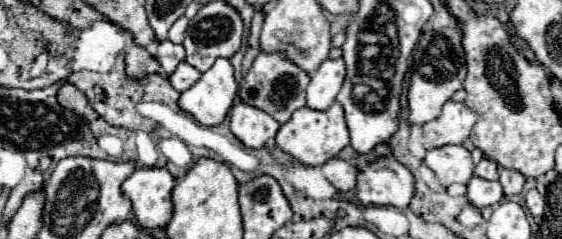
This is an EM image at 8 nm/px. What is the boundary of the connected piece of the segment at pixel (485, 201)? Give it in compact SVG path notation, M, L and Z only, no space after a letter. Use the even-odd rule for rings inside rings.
M473 176L467 186L469 186L467 196L469 196L469 200L471 200L477 208L485 208L485 206L497 204L497 202L501 202L501 200L505 198L503 186L501 186L499 180L489 182L489 180L483 180L483 178Z

